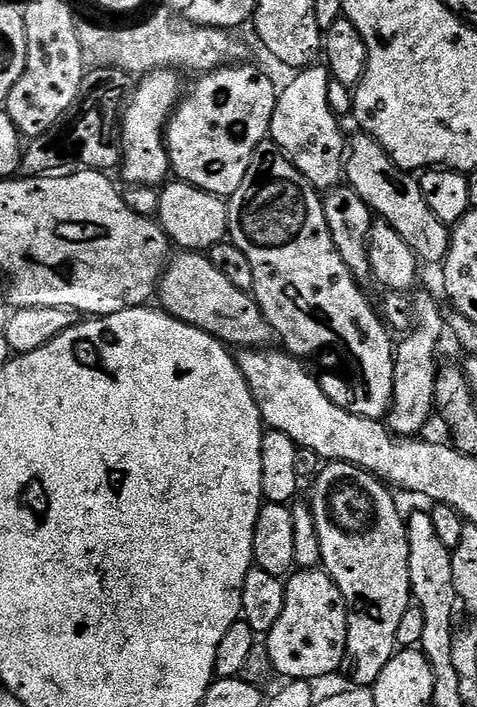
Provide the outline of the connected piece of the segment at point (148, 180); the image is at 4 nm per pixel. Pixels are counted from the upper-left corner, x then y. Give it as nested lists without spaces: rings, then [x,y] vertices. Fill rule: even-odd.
[[[152,70],[140,80],[136,93],[131,93],[130,103],[123,109],[122,119],[118,124],[118,143],[120,146],[119,175],[124,175],[124,184],[131,186],[148,186],[154,188],[163,185],[170,176],[170,165],[168,163],[168,149],[166,147],[166,129],[168,120],[176,110],[176,105],[182,99],[182,88],[180,92],[181,73],[176,70]]]

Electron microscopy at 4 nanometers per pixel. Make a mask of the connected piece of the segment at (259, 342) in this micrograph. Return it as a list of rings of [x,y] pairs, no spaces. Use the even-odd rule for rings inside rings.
[[[187,250],[181,251],[176,255],[169,259],[164,269],[164,275],[160,277],[158,285],[158,304],[163,311],[168,312],[182,322],[186,322],[190,326],[194,326],[198,330],[202,330],[206,334],[210,334],[214,339],[224,343],[225,346],[231,346],[236,350],[259,348],[267,345],[269,343],[268,339],[273,339],[272,327],[268,324],[268,319],[262,314],[260,307],[257,306],[255,299],[249,293],[238,290],[238,286],[231,284],[209,262],[207,255]]]

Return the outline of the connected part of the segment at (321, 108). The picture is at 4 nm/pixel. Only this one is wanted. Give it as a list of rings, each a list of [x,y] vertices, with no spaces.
[[[309,66],[301,68],[288,85],[279,89],[272,115],[270,140],[279,151],[283,152],[292,165],[295,166],[306,179],[318,190],[327,190],[337,187],[344,176],[344,161],[346,159],[346,135],[340,129],[341,121],[332,112],[330,99],[327,97],[330,73],[324,66]]]

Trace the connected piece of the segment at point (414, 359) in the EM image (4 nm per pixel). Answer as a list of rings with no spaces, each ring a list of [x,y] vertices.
[[[432,296],[415,297],[416,322],[404,340],[395,345],[396,366],[394,368],[394,394],[392,407],[388,409],[386,427],[396,436],[415,437],[428,424],[436,408],[436,351],[440,348],[440,331],[446,328],[446,316],[436,305]]]

